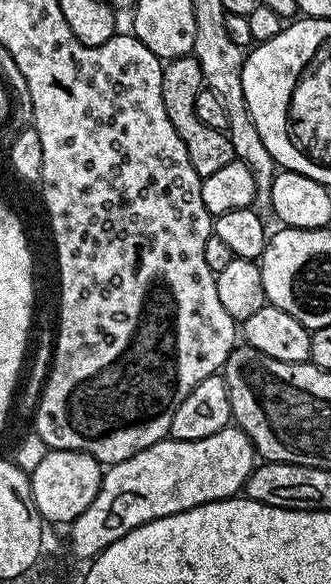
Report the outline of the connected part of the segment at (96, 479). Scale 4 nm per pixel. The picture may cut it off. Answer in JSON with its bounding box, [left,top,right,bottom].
[30,450,104,524]

